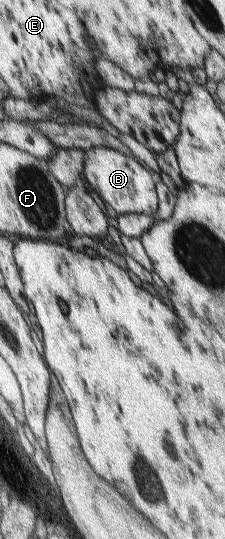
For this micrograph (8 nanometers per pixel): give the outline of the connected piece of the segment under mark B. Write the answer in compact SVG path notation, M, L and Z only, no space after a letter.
M92 147L84 151L83 174L92 190L108 203L118 216L124 214L145 214L153 217L158 208L152 174L134 158L113 148Z

